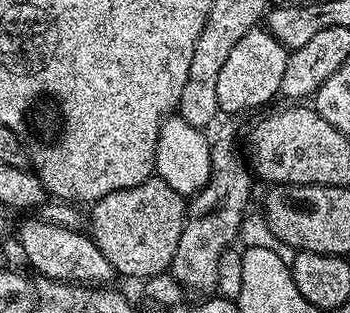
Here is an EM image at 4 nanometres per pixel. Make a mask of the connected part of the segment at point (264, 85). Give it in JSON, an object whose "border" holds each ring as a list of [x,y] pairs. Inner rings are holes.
{"border":[[[257,26],[248,31],[230,50],[218,73],[218,106],[220,112],[248,112],[260,108],[280,96],[282,74],[286,74],[289,49],[268,33],[267,27]]]}

